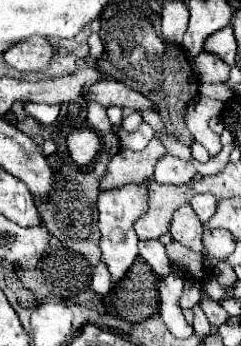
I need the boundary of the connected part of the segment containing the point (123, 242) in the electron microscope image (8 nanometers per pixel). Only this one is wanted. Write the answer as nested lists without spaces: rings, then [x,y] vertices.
[[[148,183],[138,187],[138,185],[124,185],[114,191],[102,191],[98,197],[98,211],[100,211],[100,251],[102,251],[102,263],[106,263],[112,283],[118,283],[124,279],[126,271],[132,267],[134,259],[138,257],[138,247],[136,247],[136,231],[134,223],[136,219],[144,213],[148,207]]]

